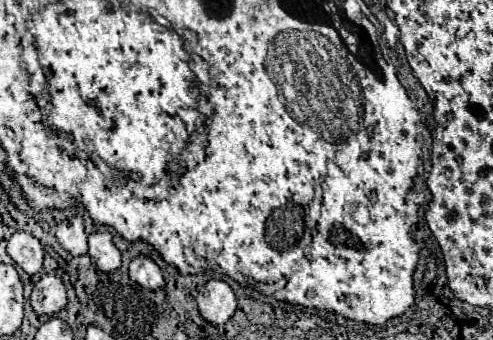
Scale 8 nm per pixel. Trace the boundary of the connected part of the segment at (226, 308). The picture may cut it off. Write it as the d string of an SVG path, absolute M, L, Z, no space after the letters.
M210 278L198 292L198 310L210 324L224 324L236 312L236 294L228 282Z

